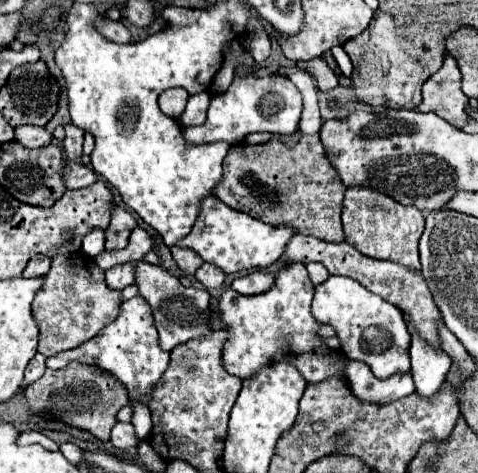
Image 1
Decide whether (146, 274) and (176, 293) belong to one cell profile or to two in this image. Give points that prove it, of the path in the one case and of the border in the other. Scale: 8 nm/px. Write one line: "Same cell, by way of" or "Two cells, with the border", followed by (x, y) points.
Same cell, by way of (160, 278)

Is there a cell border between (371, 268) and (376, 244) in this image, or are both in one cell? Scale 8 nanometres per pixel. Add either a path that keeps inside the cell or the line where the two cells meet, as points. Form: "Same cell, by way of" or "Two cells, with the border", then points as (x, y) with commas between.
Two cells, with the border (345, 240), (349, 245), (355, 247), (357, 251), (367, 255), (367, 257), (392, 261), (412, 270), (421, 270)

